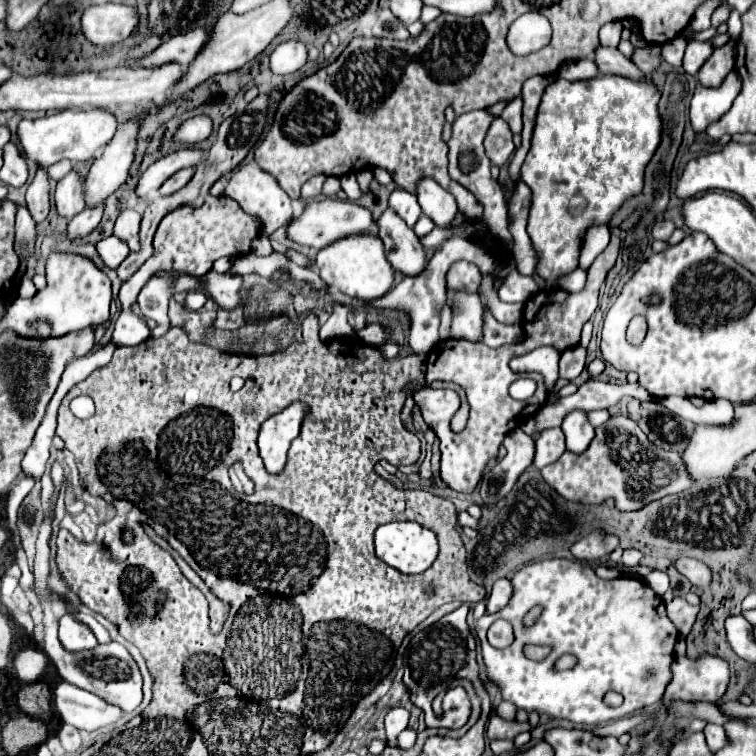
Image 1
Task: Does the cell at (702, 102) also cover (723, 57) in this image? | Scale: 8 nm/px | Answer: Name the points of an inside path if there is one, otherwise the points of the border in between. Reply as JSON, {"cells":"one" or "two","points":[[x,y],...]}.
{"cells":"two","points":[[699,83],[702,86],[708,88],[719,88],[724,83],[725,77],[727,77],[730,72],[735,70]]}

